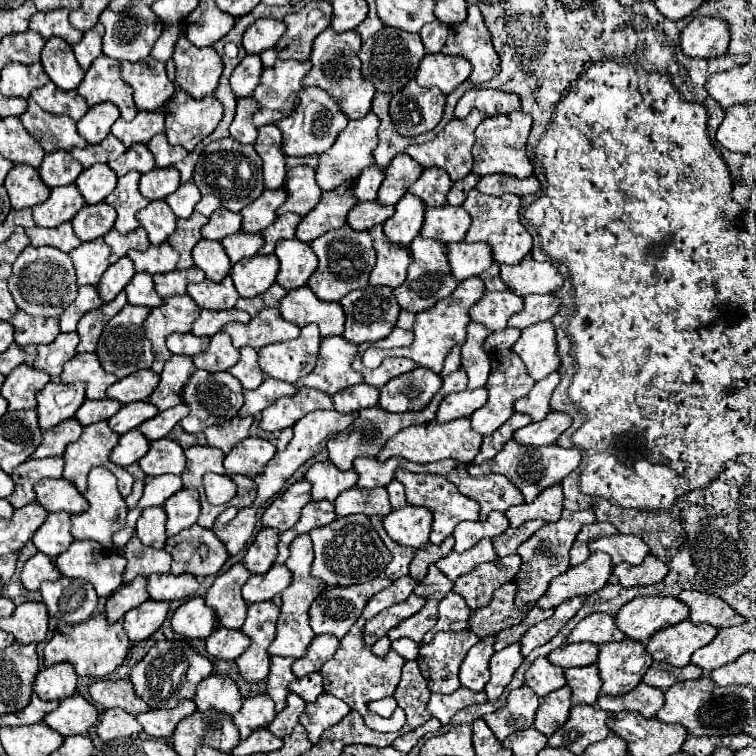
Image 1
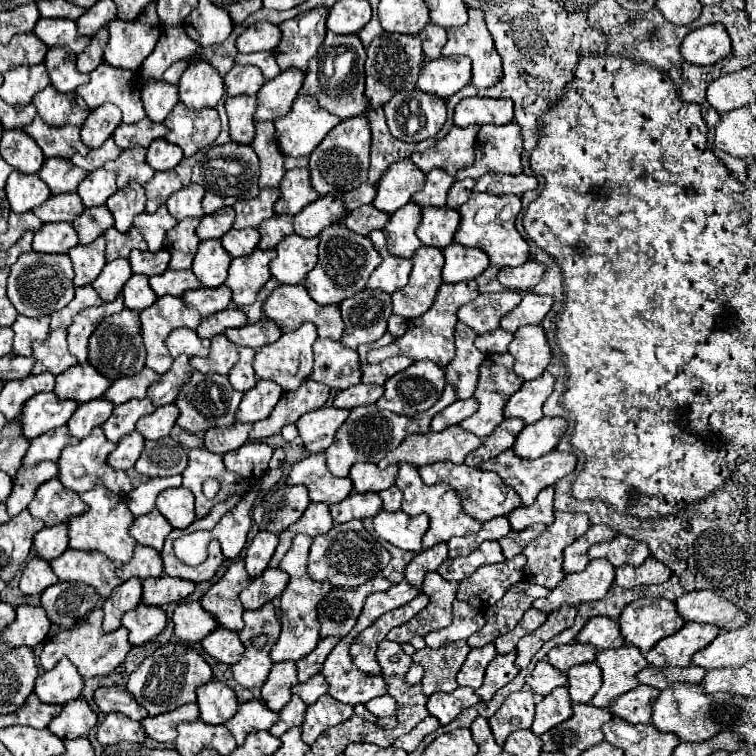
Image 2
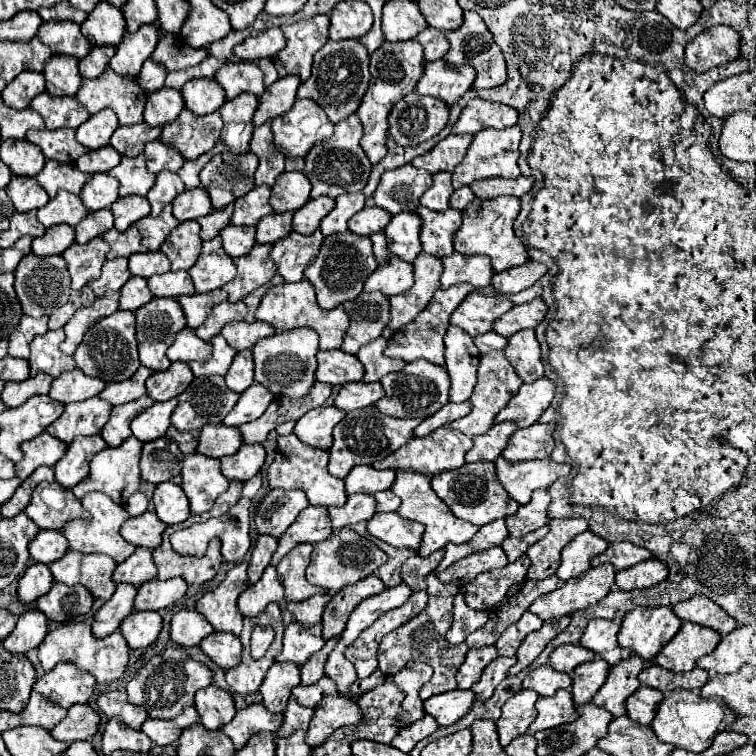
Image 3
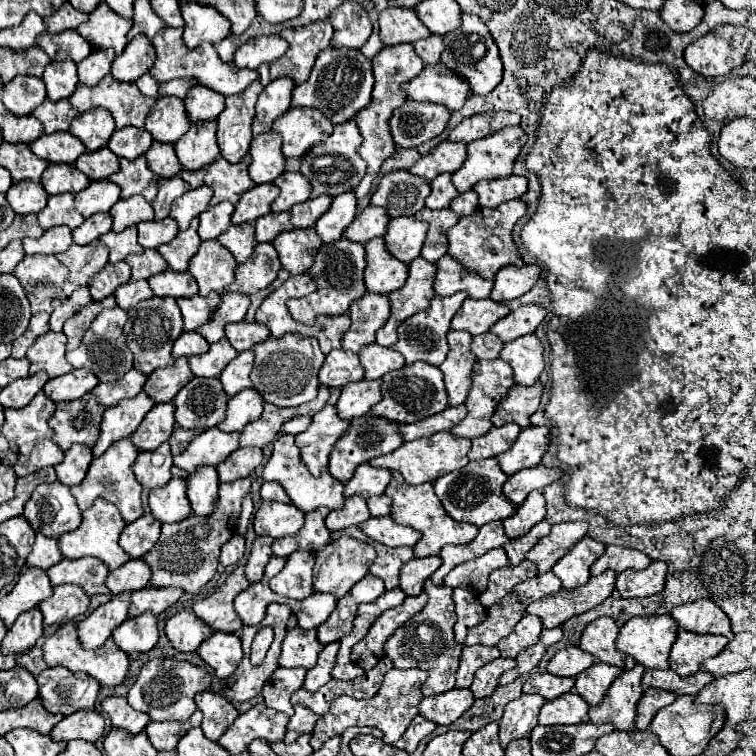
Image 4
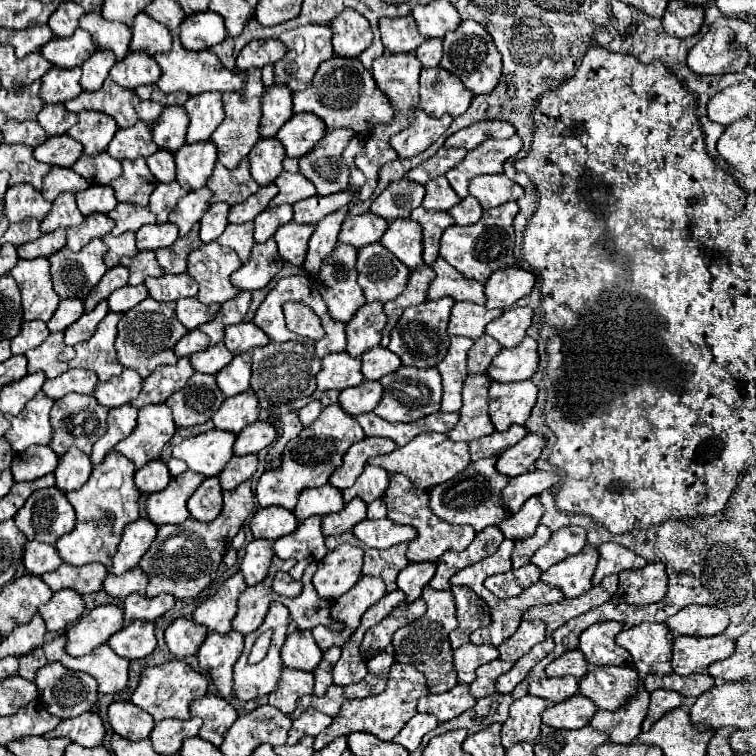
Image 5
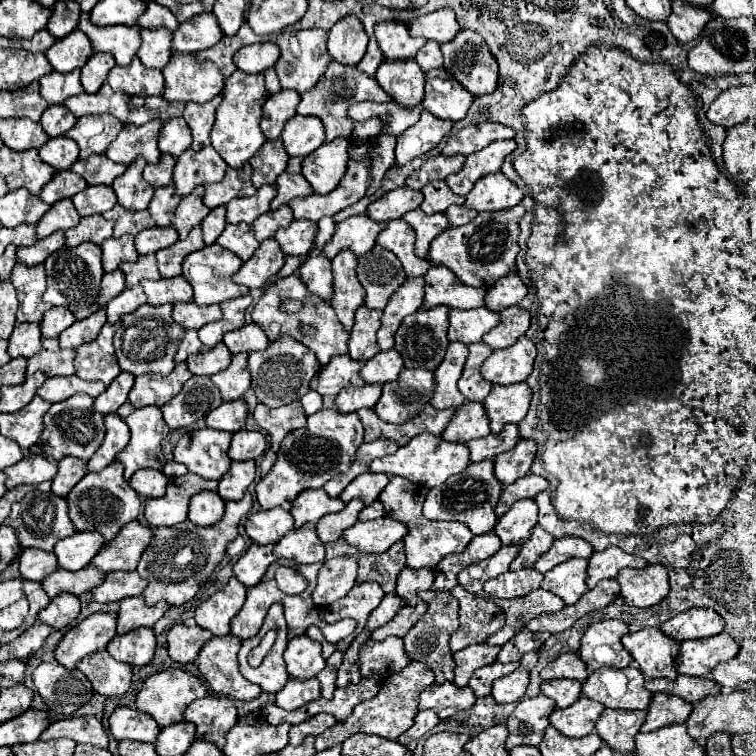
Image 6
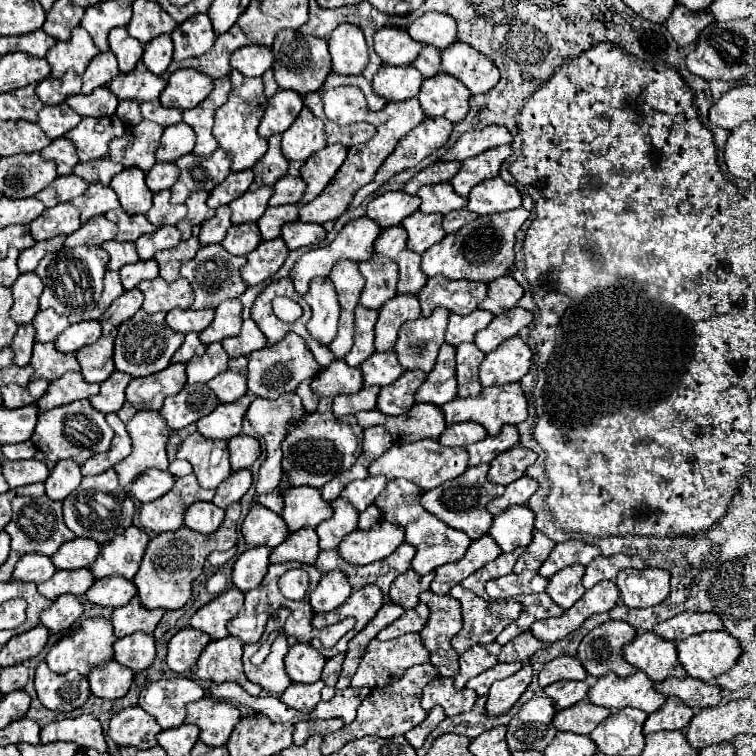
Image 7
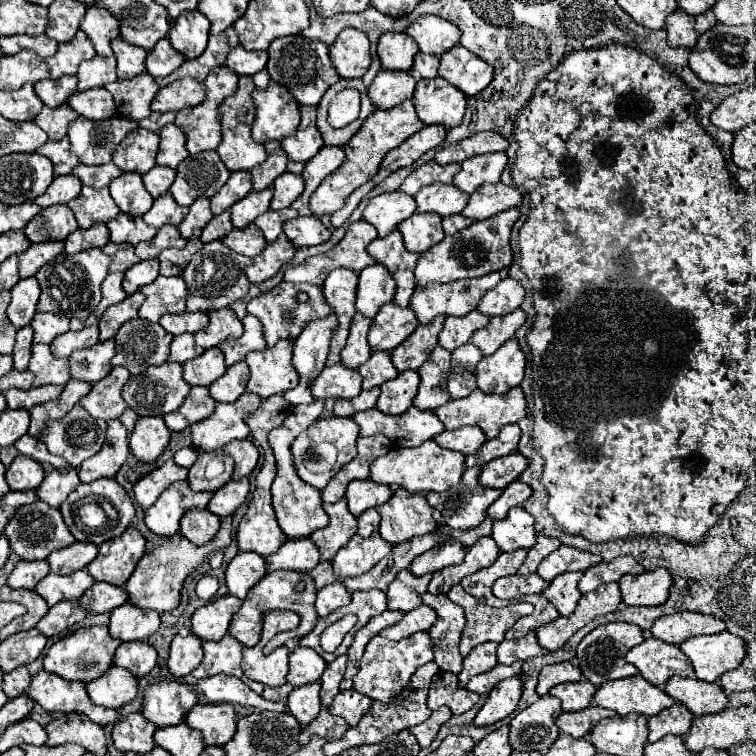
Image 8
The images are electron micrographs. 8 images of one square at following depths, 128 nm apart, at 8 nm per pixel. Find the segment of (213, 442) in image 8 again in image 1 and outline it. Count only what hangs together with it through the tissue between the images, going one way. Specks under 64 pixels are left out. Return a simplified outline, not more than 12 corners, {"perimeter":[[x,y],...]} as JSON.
{"perimeter":[[266,378],[244,390],[240,416],[258,416],[278,398],[296,394],[296,386]]}

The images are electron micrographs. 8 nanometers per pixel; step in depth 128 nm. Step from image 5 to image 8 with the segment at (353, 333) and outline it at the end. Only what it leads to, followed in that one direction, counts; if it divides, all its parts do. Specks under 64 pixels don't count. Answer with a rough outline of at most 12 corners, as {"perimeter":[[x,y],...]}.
{"perimeter":[[354,314],[342,364],[360,368],[372,354],[370,318]]}

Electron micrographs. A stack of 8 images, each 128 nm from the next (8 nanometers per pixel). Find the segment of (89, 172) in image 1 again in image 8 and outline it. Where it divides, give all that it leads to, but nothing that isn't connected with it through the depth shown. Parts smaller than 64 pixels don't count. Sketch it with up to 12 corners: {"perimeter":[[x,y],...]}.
{"perimeter":[[84,186],[68,202],[80,228],[120,214],[108,188]]}

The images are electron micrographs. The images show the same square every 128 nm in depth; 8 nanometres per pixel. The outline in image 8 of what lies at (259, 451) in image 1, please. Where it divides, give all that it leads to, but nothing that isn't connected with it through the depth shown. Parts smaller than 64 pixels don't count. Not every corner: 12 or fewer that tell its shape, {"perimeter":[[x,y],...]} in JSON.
{"perimeter":[[248,478],[230,480],[210,500],[220,518],[234,514],[250,492]]}

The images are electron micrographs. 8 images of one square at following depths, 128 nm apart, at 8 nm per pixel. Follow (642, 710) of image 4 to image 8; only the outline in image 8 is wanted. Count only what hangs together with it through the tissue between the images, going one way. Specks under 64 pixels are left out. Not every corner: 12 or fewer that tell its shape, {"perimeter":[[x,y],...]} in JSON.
{"perimeter":[[680,702],[648,718],[648,742],[682,736],[694,714]]}

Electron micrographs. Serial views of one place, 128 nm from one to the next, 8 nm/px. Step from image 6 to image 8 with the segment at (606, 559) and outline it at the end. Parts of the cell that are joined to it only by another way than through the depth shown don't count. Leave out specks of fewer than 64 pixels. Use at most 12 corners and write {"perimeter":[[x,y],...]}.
{"perimeter":[[632,556],[600,562],[584,572],[578,588],[588,594],[604,582],[644,568]]}

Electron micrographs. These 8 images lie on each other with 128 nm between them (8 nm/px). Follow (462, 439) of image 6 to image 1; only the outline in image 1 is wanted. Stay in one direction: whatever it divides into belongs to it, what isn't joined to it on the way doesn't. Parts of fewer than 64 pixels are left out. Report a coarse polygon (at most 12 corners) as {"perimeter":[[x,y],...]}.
{"perimeter":[[514,350],[490,356],[488,402],[472,426],[488,436],[512,414],[534,380]]}

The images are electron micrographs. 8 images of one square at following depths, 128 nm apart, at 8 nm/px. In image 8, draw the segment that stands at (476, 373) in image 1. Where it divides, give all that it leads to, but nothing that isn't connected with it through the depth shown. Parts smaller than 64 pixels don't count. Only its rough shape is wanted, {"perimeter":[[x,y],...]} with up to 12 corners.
{"perimeter":[[436,346],[418,370],[414,398],[420,410],[436,410],[450,400],[446,388],[450,352]]}

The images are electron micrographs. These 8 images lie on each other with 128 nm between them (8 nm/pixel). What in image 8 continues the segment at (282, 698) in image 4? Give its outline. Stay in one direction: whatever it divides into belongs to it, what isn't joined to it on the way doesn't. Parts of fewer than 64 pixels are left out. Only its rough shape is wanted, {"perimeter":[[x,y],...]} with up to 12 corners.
{"perimeter":[[320,682],[288,694],[290,714],[306,726],[322,708]]}

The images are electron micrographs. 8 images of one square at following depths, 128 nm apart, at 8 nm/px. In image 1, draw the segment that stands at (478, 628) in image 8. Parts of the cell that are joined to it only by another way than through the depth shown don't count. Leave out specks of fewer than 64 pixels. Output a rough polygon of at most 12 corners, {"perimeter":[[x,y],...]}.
{"perimeter":[[448,592],[438,622],[424,642],[440,630],[466,630],[470,608],[464,598]]}

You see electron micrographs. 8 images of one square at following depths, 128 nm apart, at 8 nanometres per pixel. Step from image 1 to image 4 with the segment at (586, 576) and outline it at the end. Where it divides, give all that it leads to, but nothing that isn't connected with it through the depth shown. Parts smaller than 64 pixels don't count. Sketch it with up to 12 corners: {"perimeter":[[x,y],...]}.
{"perimeter":[[616,572],[590,576],[576,590],[532,602],[526,612],[544,628],[562,626],[604,602]]}

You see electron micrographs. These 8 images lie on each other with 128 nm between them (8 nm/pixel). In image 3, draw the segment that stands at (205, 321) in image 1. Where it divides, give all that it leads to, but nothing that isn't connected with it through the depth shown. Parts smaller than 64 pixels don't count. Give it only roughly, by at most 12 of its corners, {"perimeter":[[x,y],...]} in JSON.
{"perimeter":[[244,302],[214,306],[196,330],[202,340],[212,340],[228,322],[246,318]]}

